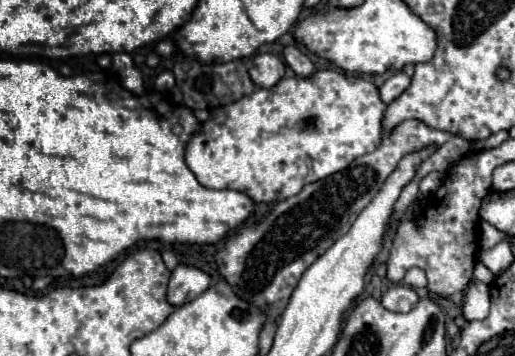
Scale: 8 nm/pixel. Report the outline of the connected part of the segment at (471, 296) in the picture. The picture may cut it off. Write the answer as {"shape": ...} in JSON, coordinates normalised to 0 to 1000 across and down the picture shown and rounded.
{"shape":[[[913,789],[905,812],[905,846],[897,862],[897,885],[917,902],[917,896],[940,896],[948,885],[951,862],[951,829],[948,829],[948,801],[932,789]]]}

